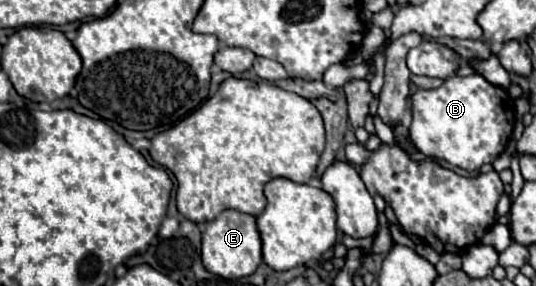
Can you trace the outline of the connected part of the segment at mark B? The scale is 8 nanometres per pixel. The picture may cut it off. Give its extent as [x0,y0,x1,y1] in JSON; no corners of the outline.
[410,74,516,170]

